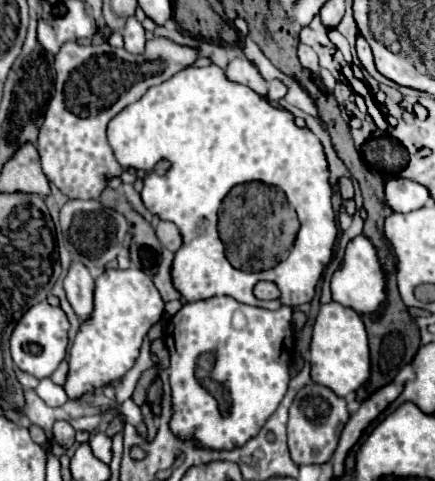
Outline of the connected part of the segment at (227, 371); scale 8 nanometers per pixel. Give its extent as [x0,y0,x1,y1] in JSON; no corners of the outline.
[166,297,294,449]

